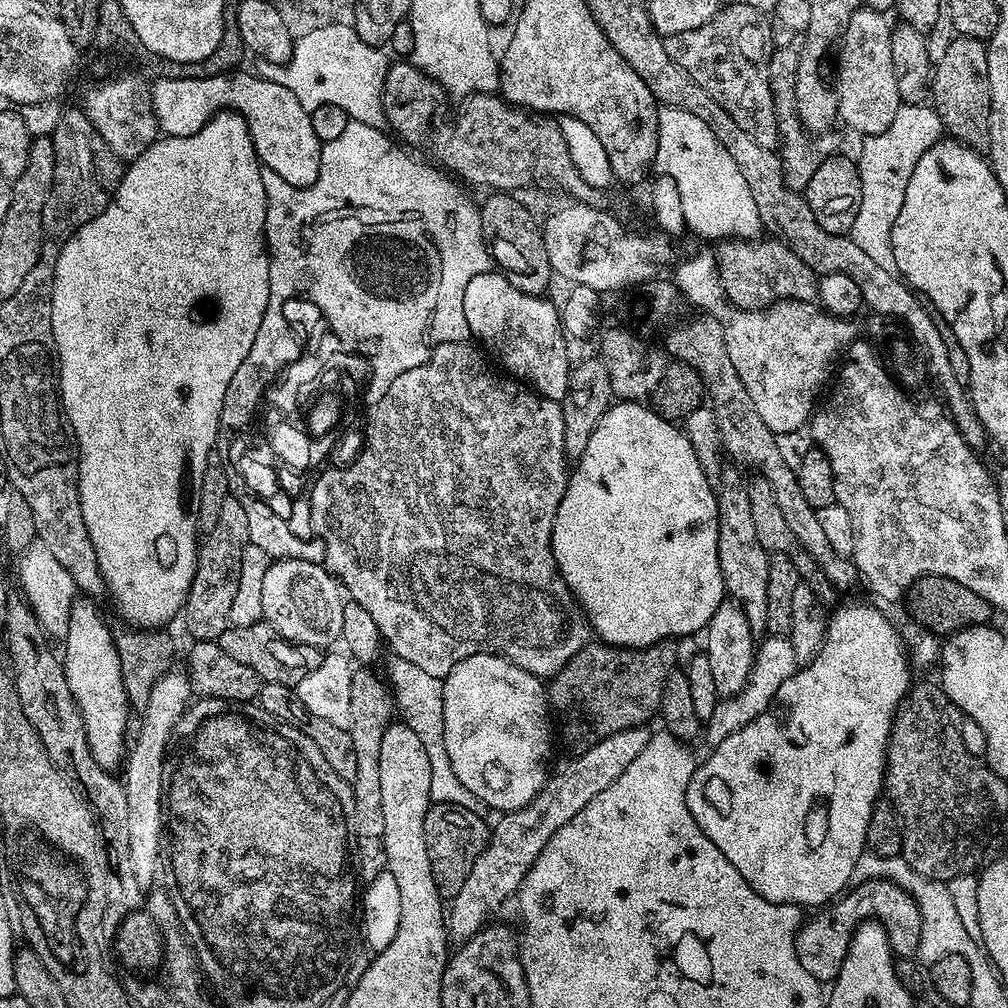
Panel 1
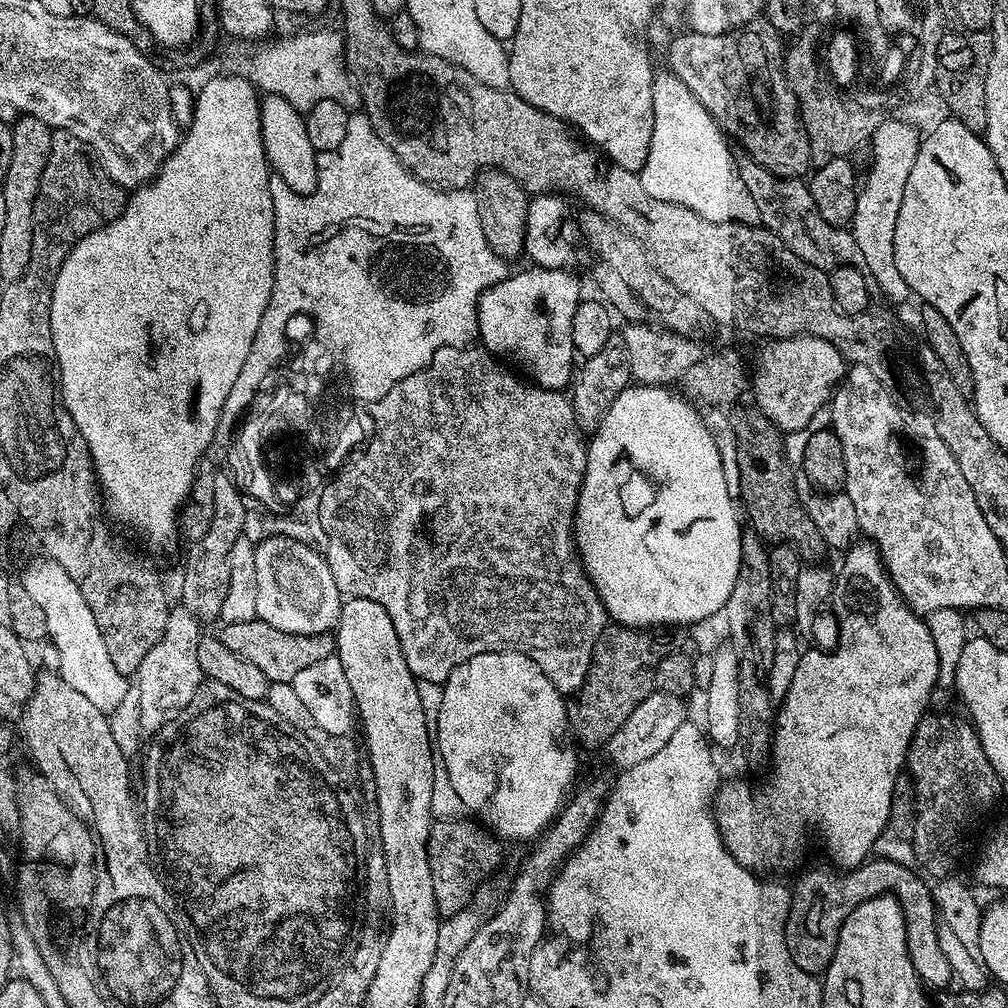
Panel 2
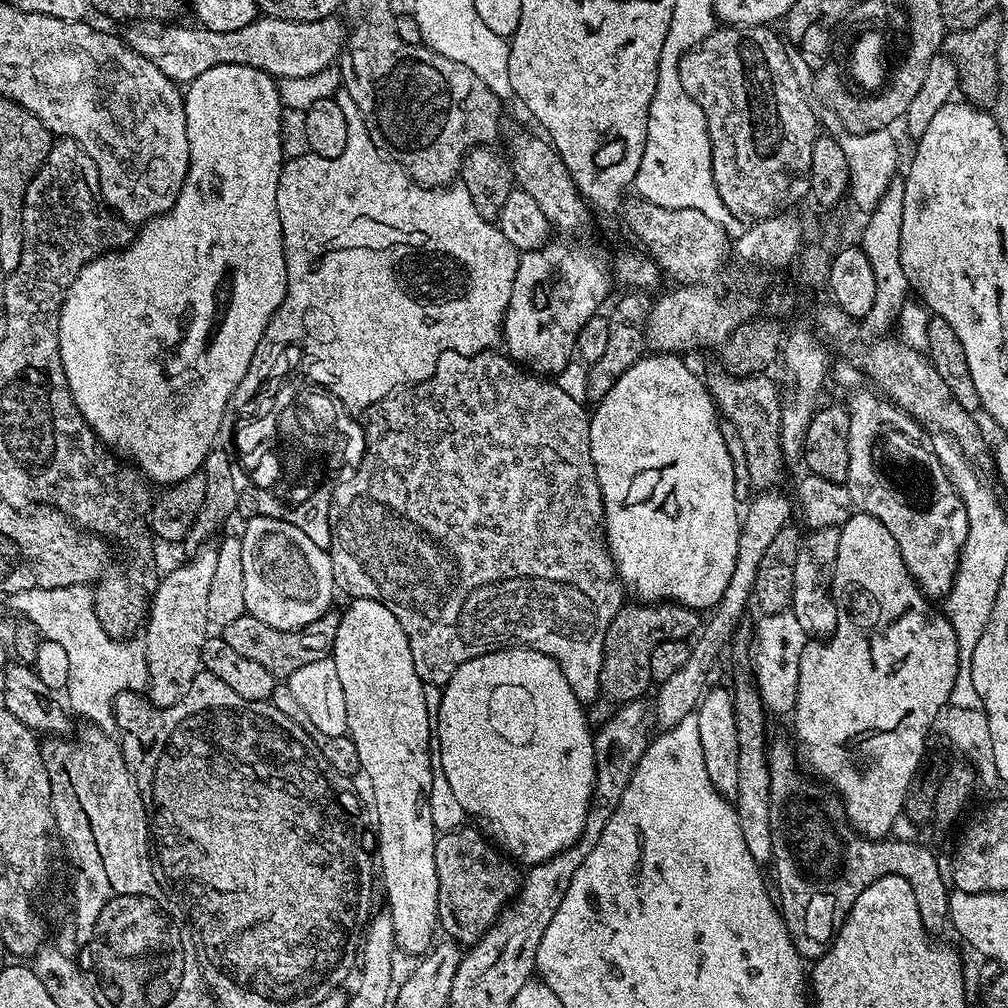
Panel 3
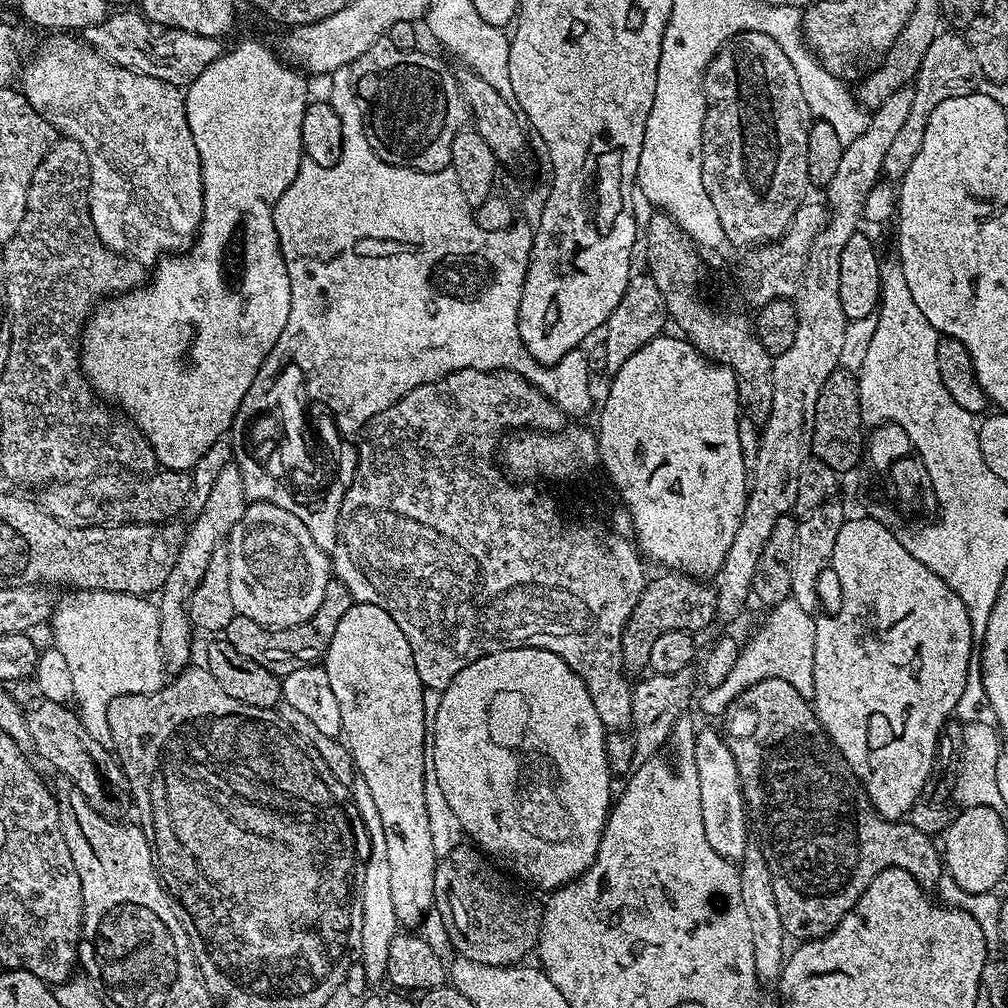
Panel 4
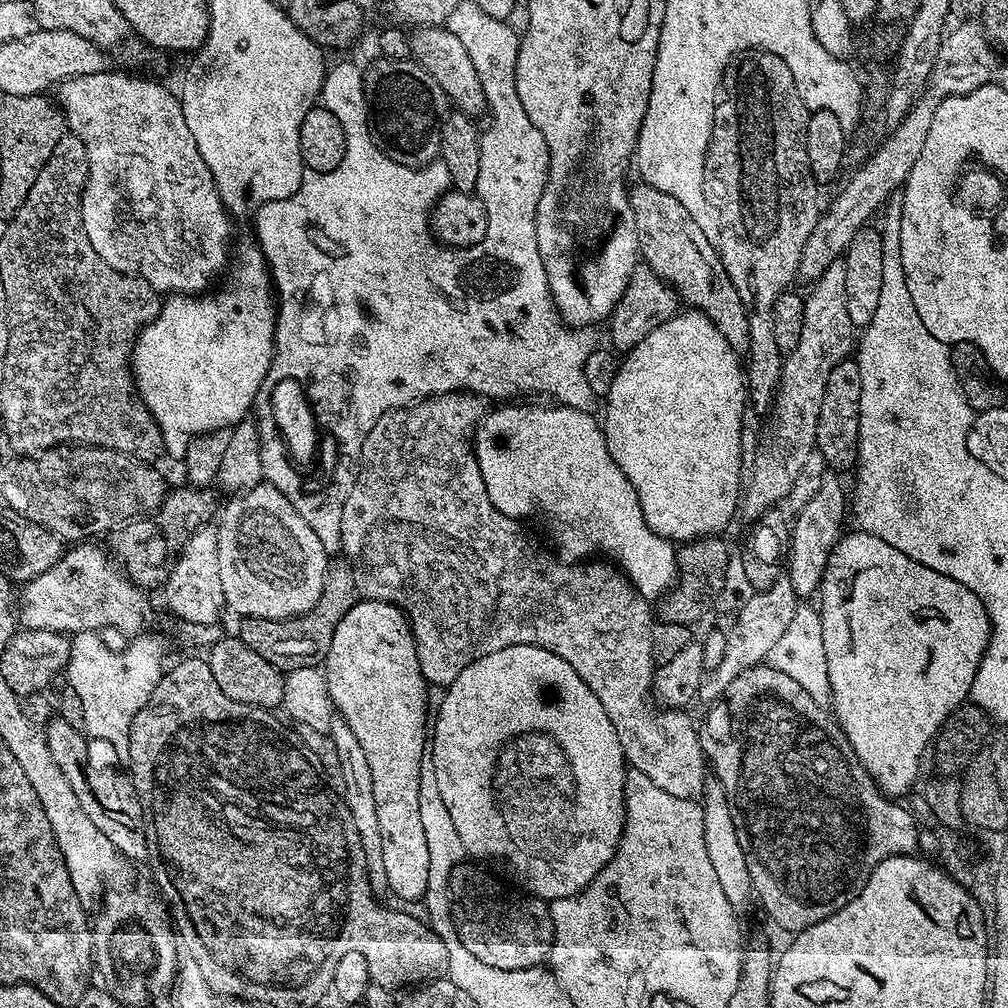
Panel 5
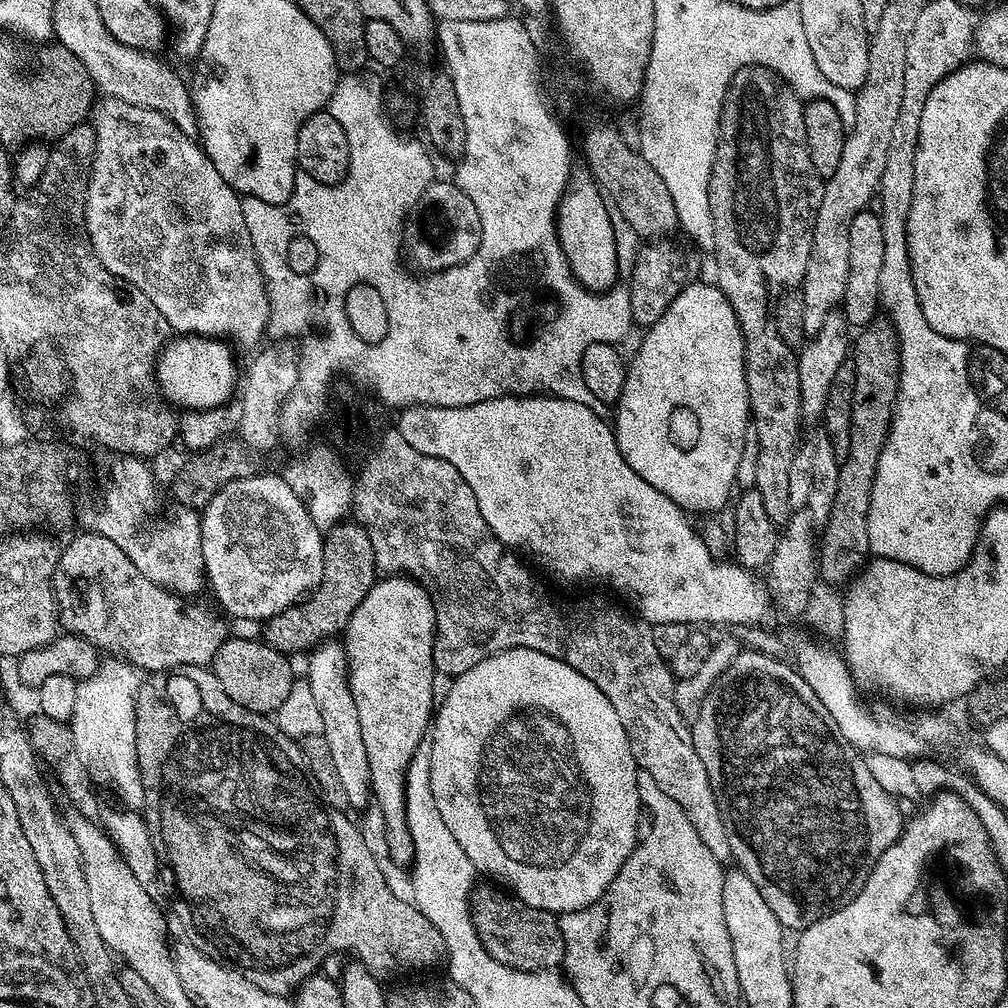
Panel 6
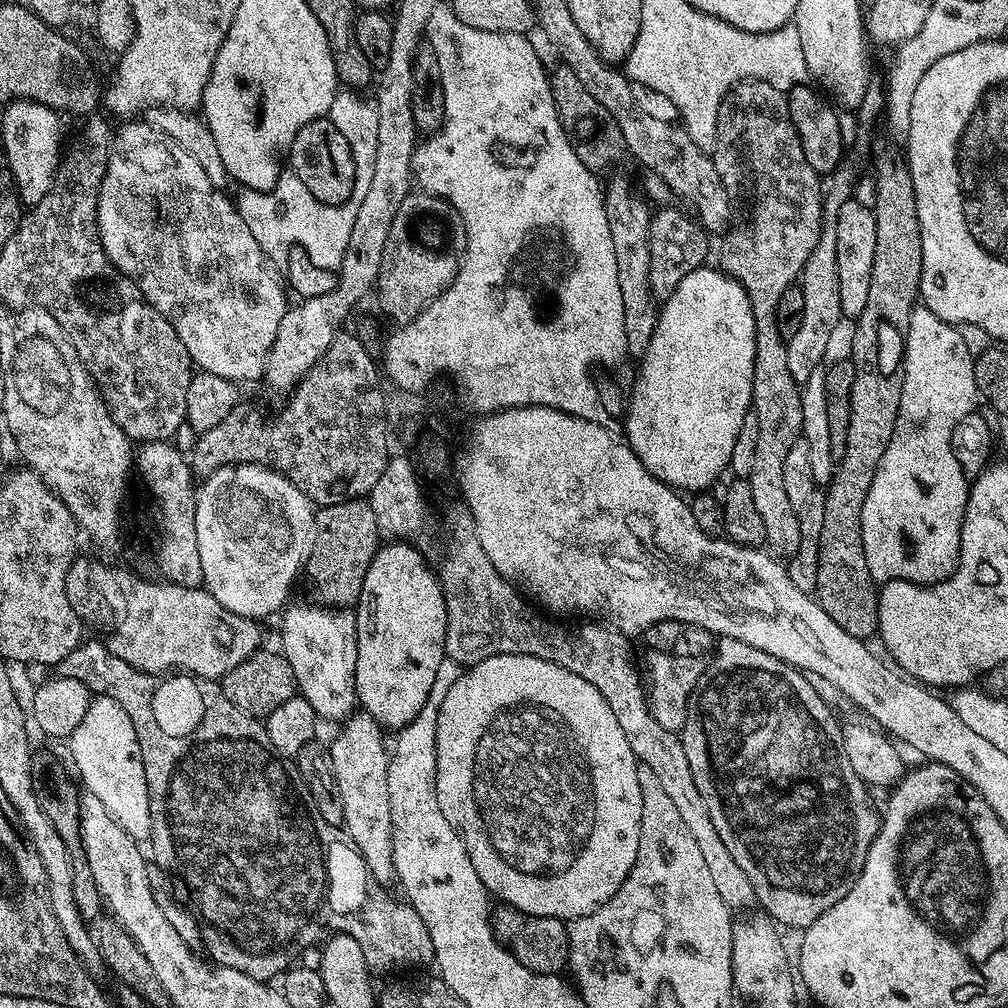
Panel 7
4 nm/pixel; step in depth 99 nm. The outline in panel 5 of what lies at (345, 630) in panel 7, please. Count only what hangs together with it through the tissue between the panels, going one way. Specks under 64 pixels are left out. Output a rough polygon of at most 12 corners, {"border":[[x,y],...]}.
{"border":[[333,719],[342,799],[366,854],[373,893],[388,892],[370,762],[354,730]]}

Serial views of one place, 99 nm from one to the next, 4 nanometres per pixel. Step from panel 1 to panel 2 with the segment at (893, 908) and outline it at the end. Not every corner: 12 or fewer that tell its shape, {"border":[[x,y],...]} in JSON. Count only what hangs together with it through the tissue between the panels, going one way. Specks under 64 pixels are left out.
{"border":[[887,858],[812,868],[791,889],[784,933],[798,967],[823,974],[842,922],[891,894],[910,962],[929,989],[954,973],[919,871]]}

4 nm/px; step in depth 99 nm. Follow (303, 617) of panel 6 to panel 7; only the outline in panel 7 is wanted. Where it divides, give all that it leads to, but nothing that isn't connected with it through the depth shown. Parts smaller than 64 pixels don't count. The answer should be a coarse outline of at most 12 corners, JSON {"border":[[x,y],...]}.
{"border":[[367,499],[323,505],[306,565],[351,609],[381,547]]}

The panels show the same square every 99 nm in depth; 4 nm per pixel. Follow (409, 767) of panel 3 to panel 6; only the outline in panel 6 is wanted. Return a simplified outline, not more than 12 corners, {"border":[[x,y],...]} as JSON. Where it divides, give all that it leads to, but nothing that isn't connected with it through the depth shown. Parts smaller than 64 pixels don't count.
{"border":[[377,579],[342,633],[388,856],[434,719],[432,598]]}

